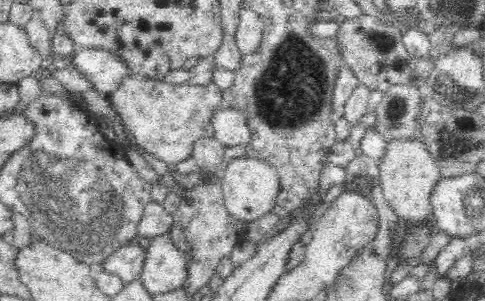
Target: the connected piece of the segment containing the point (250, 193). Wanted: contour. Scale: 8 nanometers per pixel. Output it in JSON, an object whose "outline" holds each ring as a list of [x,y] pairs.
{"outline":[[[247,155],[232,158],[221,180],[222,192],[228,212],[244,222],[253,222],[268,215],[279,189],[279,174],[270,163]]]}

